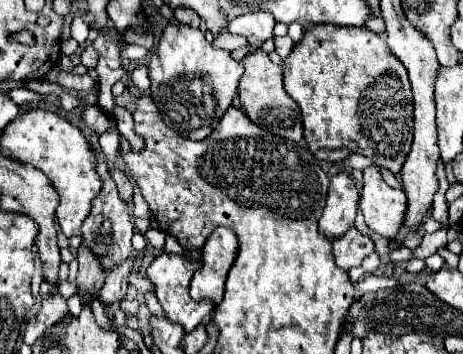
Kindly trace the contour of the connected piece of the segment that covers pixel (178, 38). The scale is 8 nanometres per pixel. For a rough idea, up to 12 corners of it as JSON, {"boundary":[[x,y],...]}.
{"boundary":[[199,29],[163,31],[151,97],[169,129],[205,139],[243,67]]}

